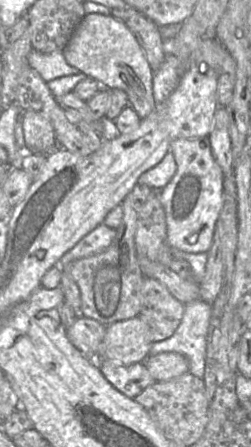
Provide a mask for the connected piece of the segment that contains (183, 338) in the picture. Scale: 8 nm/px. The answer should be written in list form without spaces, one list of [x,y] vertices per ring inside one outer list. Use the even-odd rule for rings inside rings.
[[[201,298],[185,305],[179,327],[168,339],[153,343],[149,356],[163,352],[183,355],[189,362],[190,374],[204,379],[207,334],[212,316],[212,305]]]

